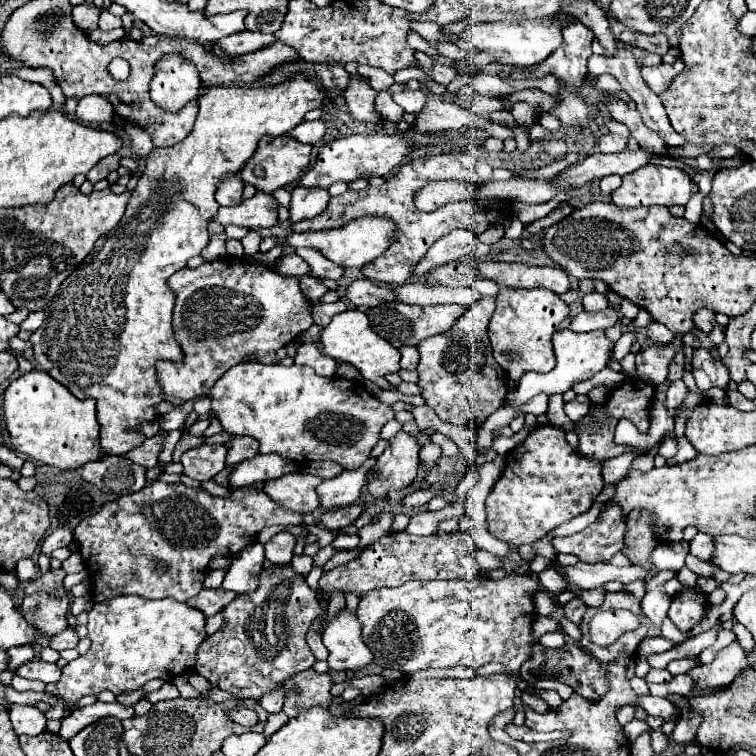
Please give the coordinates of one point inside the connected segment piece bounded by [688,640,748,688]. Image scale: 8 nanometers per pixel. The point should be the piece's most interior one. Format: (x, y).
(729, 661)

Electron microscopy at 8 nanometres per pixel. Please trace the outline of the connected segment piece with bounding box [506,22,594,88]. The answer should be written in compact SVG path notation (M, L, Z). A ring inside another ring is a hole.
M574 22L574 26L566 26L566 30L562 30L562 36L562 46L556 48L544 62L514 70L506 80L508 86L514 86L520 80L536 80L552 74L556 76L558 84L580 88L586 78L586 62L592 54L590 44L594 34L590 28L582 26L582 22Z

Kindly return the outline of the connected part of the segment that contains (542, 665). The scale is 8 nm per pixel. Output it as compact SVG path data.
M534 644L530 660L526 660L520 668L520 676L528 684L534 684L536 680L544 678L564 682L572 688L578 688L574 692L582 694L588 700L598 700L606 692L606 670L600 666L600 662L596 662L596 658L592 658L578 644L564 644L562 648L546 648L542 644Z

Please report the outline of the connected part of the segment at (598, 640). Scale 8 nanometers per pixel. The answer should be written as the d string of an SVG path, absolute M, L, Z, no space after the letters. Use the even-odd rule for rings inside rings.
M600 610L590 620L590 640L598 646L610 646L624 632L637 629L640 622L630 610Z

